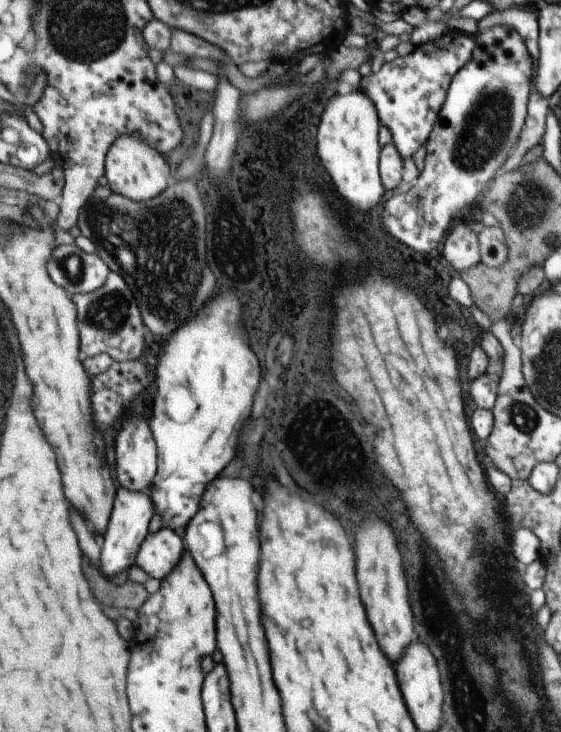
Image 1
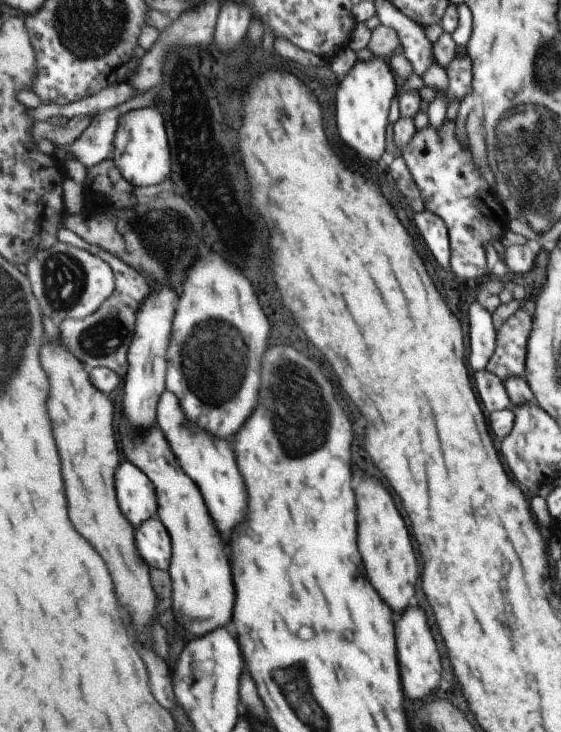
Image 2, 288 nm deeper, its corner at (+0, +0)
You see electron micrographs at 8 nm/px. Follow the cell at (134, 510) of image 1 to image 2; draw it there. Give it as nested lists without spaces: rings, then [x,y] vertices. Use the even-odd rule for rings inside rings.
[[[125,460],[115,476],[115,482],[119,504],[135,528],[145,524],[147,520],[157,518],[159,494],[155,482],[151,480],[151,476],[147,476],[147,472]]]

